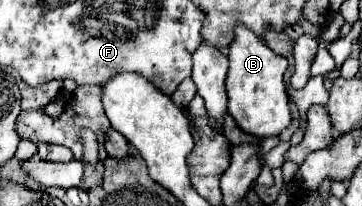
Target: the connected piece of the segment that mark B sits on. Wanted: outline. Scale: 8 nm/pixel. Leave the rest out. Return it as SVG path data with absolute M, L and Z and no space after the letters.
M237 25L235 37L229 45L229 73L227 73L227 95L229 95L229 115L237 125L259 139L279 135L291 123L291 111L287 103L283 73L289 67L289 61L273 53L265 41L251 33L251 29Z

